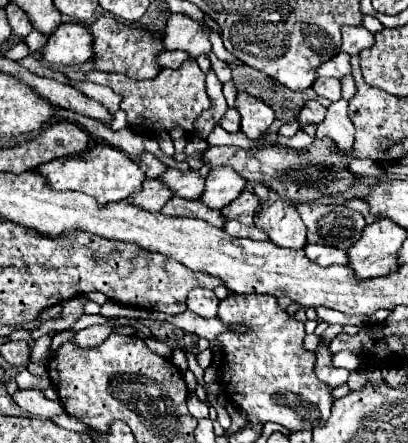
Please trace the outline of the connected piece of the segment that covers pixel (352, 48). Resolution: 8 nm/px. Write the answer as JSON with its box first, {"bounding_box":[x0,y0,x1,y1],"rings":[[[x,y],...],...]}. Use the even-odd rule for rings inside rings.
{"bounding_box":[342,28,374,54],"rings":[[[342,28],[342,50],[348,54],[360,54],[372,48],[374,36],[366,28]]]}

